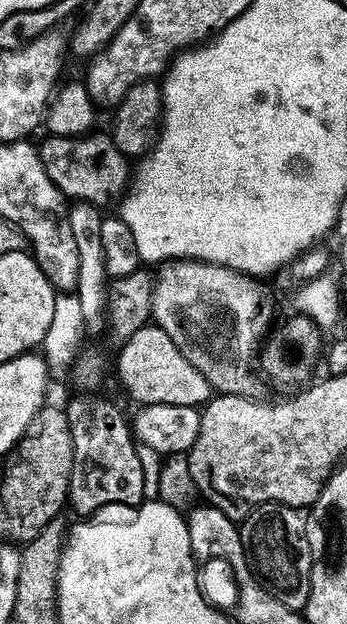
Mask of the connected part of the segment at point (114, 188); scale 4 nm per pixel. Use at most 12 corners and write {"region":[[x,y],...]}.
{"region":[[45,136],[38,152],[65,198],[105,207],[129,188],[111,136]]}

